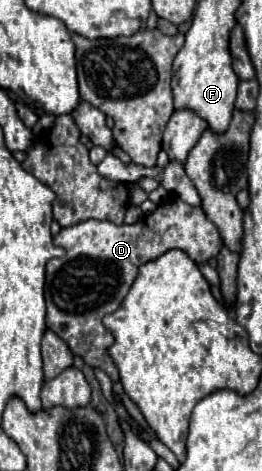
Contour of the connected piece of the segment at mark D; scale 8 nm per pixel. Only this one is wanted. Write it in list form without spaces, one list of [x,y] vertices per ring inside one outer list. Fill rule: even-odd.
[[[167,198],[155,212],[143,216],[135,224],[117,226],[109,220],[91,218],[61,228],[53,238],[53,244],[61,246],[65,256],[47,262],[47,328],[57,332],[69,344],[73,354],[83,356],[89,366],[101,368],[113,382],[119,382],[119,370],[109,356],[113,334],[103,326],[103,318],[119,308],[135,282],[139,266],[171,248],[185,250],[197,264],[201,264],[219,254],[223,240],[201,208],[189,206],[179,198]]]

